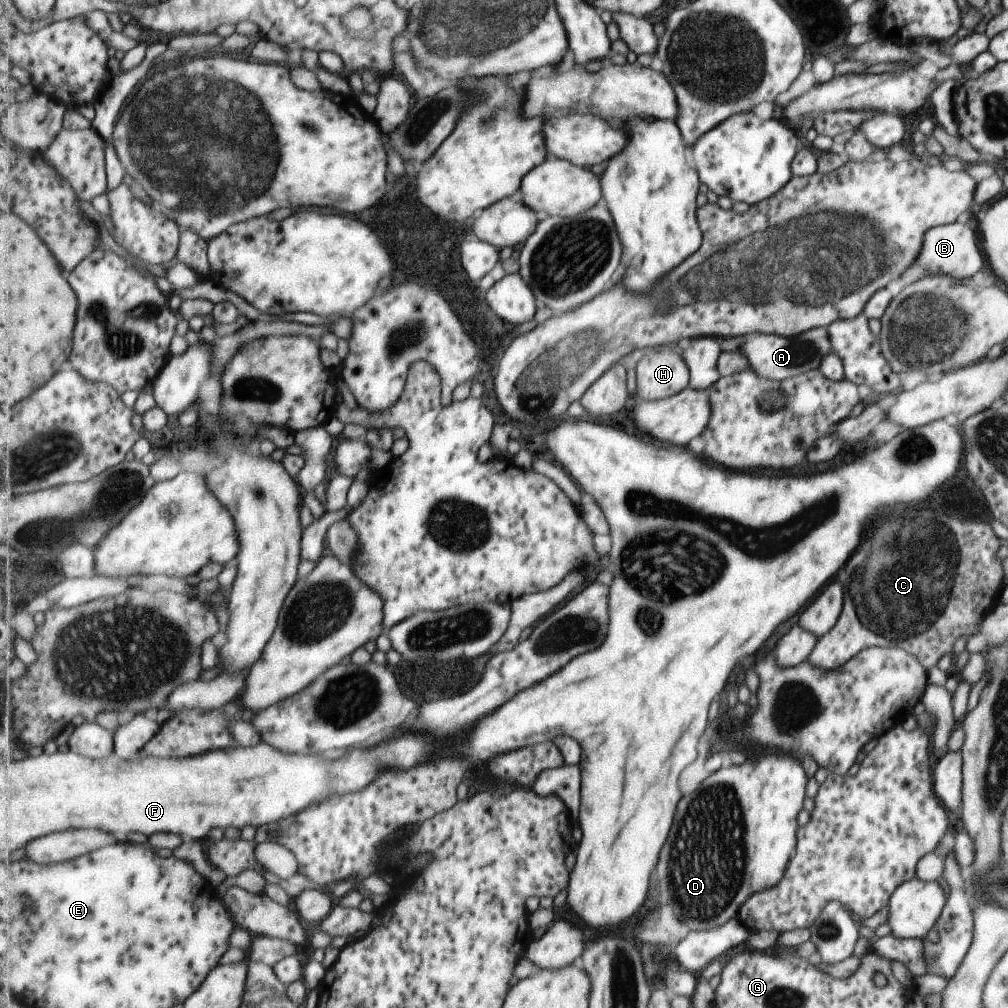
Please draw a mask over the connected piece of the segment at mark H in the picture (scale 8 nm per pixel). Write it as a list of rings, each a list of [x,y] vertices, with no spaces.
[[[667,348],[644,356],[636,366],[637,397],[663,400],[682,392],[690,383],[690,370],[683,362]]]

